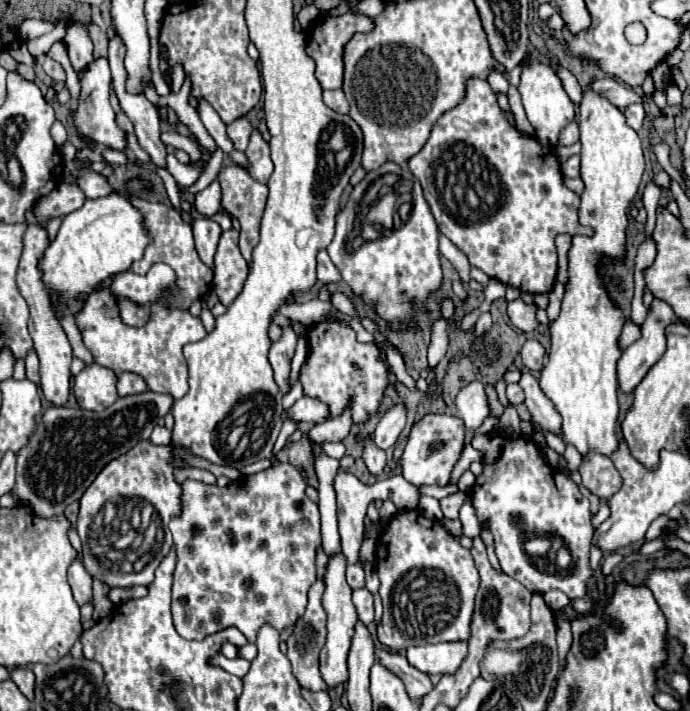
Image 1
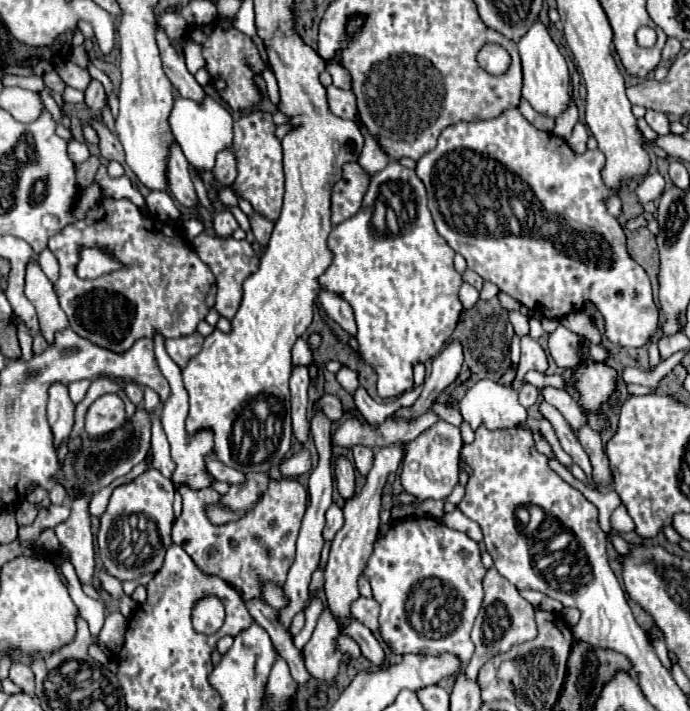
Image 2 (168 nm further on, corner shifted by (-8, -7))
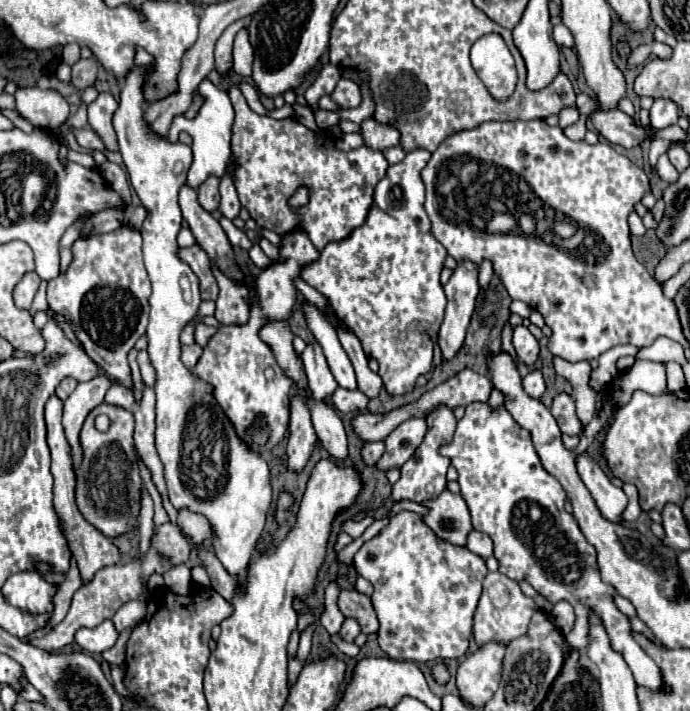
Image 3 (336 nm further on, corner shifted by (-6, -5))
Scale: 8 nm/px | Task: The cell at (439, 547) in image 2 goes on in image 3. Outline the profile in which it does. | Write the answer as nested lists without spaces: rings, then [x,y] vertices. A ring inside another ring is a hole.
[[[401,510],[375,538],[359,548],[355,554],[355,570],[375,588],[371,602],[381,624],[377,632],[379,646],[393,660],[429,662],[437,658],[459,658],[467,652],[473,630],[473,612],[481,596],[483,580],[489,572],[481,556],[469,552],[469,548],[457,548],[437,540],[433,532],[429,532],[429,528],[425,528],[425,524],[419,520],[419,514]]]

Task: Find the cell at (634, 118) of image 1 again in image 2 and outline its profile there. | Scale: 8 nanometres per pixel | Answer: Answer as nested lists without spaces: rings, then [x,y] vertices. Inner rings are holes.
[[[647,110],[645,120],[647,120],[647,124],[649,124],[649,126],[659,134],[659,136],[669,134],[669,120],[667,120],[667,116],[665,116],[665,114],[655,112],[655,110]]]

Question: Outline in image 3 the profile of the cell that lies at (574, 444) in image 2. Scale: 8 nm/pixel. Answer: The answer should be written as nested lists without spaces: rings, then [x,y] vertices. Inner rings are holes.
[[[581,454],[577,458],[577,470],[585,486],[589,488],[601,516],[609,522],[621,524],[623,522],[623,510],[627,508],[627,496],[621,488],[613,486],[607,474],[599,468],[595,460],[589,458],[589,454]]]

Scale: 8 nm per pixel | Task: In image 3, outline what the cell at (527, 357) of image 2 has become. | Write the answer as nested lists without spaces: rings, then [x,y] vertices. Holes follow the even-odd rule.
[[[519,324],[513,330],[513,346],[515,346],[517,358],[521,362],[525,362],[529,368],[533,368],[539,358],[539,344],[537,344],[535,336],[523,324]]]

